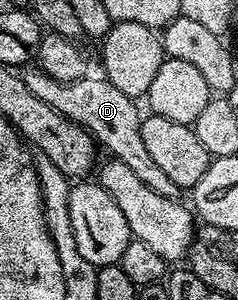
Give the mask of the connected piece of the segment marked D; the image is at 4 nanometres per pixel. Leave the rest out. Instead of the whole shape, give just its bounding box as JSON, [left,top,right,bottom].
[22,64,182,199]

